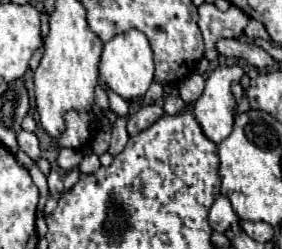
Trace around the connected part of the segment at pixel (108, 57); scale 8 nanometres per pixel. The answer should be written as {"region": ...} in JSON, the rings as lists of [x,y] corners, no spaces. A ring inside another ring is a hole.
{"region":[[[126,30],[122,34],[116,34],[112,40],[108,40],[104,44],[98,70],[100,78],[110,86],[110,90],[120,94],[122,98],[130,100],[136,96],[144,96],[148,86],[154,81],[155,72],[153,52],[146,34],[142,34],[140,30]]]}

